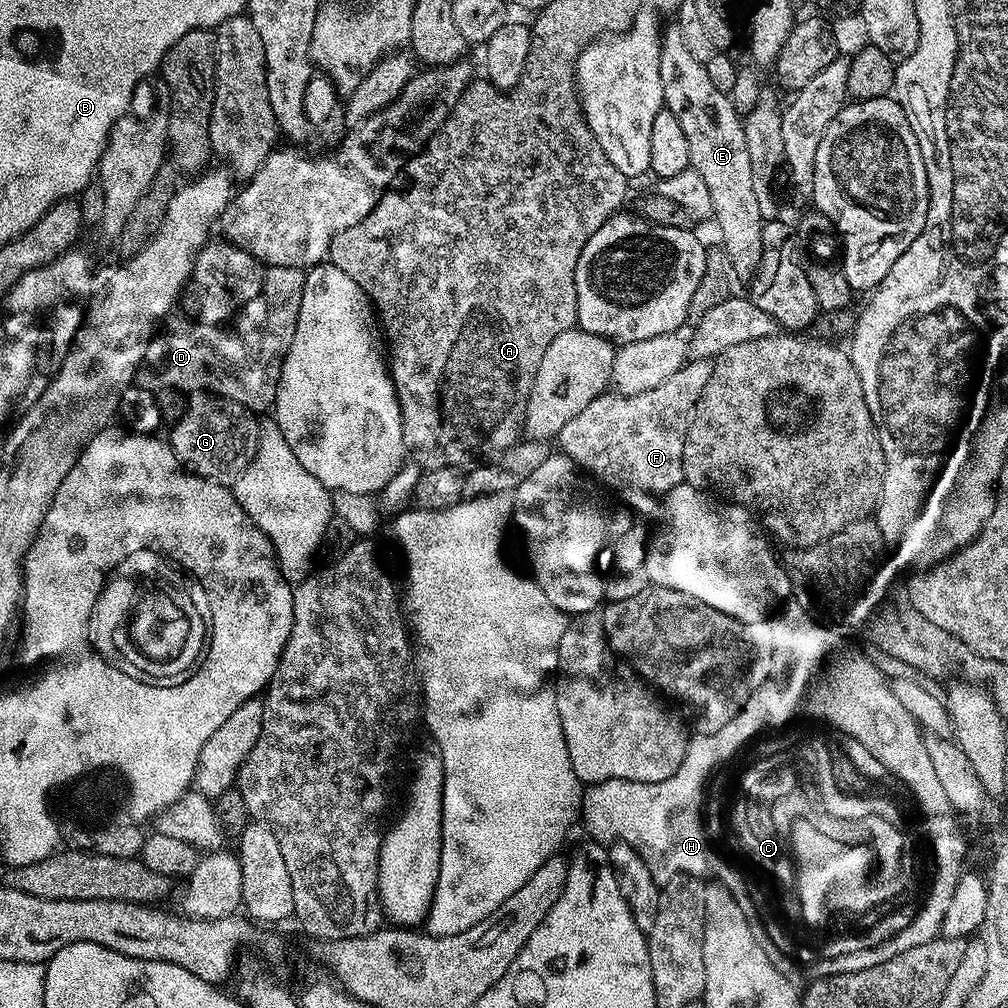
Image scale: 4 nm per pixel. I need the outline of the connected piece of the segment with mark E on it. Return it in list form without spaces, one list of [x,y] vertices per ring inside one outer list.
[[[678,26],[665,27],[660,37],[660,65],[662,66],[662,94],[664,107],[678,118],[682,131],[686,134],[686,142],[690,145],[690,167],[706,181],[710,189],[712,216],[720,227],[719,247],[723,248],[726,258],[734,266],[736,276],[751,281],[760,266],[762,258],[762,230],[765,226],[762,210],[758,210],[758,194],[754,194],[754,174],[750,174],[750,153],[746,151],[746,134],[744,121],[738,113],[733,97],[729,93],[717,90],[706,75],[706,66],[690,54],[686,46],[686,38],[682,38],[682,30]]]

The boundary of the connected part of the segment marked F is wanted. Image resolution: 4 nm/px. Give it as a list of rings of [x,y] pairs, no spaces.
[[[700,362],[693,372],[682,370],[678,374],[670,374],[662,386],[654,386],[654,390],[642,390],[642,394],[622,396],[605,394],[600,396],[578,418],[570,418],[566,426],[562,426],[558,437],[559,451],[569,456],[577,468],[589,477],[601,480],[622,503],[636,512],[657,511],[658,505],[668,492],[685,483],[682,470],[682,446],[686,442],[686,430],[692,420],[692,411],[706,386],[712,373],[711,363]]]

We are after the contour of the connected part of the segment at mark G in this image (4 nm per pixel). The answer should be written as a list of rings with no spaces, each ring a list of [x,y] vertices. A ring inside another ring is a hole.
[[[193,392],[185,402],[185,413],[171,425],[170,443],[180,463],[197,476],[205,476],[215,484],[231,486],[248,469],[260,444],[260,424],[257,417],[244,404],[234,402],[225,396],[215,396],[212,392]]]

